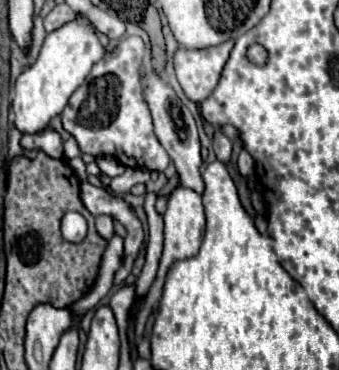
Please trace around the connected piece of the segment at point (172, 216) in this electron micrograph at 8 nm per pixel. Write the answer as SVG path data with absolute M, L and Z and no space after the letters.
M183 186L175 188L175 190L169 194L169 198L167 198L167 210L165 210L165 214L163 214L163 222L165 222L165 248L163 248L163 256L161 256L157 280L155 280L155 284L151 286L149 296L145 299L142 308L137 314L135 324L137 339L143 337L146 322L152 310L158 306L167 275L167 268L169 268L175 260L185 260L185 258L195 256L197 250L199 250L199 246L201 246L201 238L203 238L203 232L205 232L205 214L203 214L201 196L199 196L195 190L189 190L189 188L183 188Z

